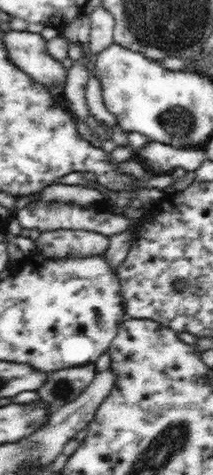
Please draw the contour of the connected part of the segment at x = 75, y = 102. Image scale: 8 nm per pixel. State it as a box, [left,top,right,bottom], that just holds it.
[63,60,89,120]

